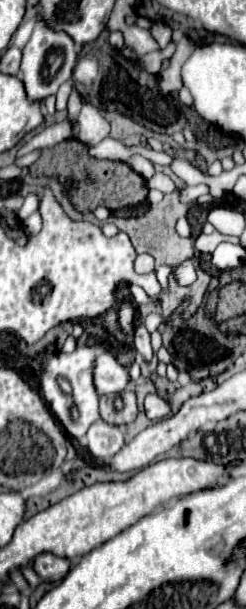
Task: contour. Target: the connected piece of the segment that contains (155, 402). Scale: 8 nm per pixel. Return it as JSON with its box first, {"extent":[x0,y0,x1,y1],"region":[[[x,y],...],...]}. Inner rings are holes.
{"extent":[145,395,171,419],"region":[[[147,395],[145,411],[147,411],[147,417],[151,419],[165,419],[171,413],[169,403],[161,395]]]}

